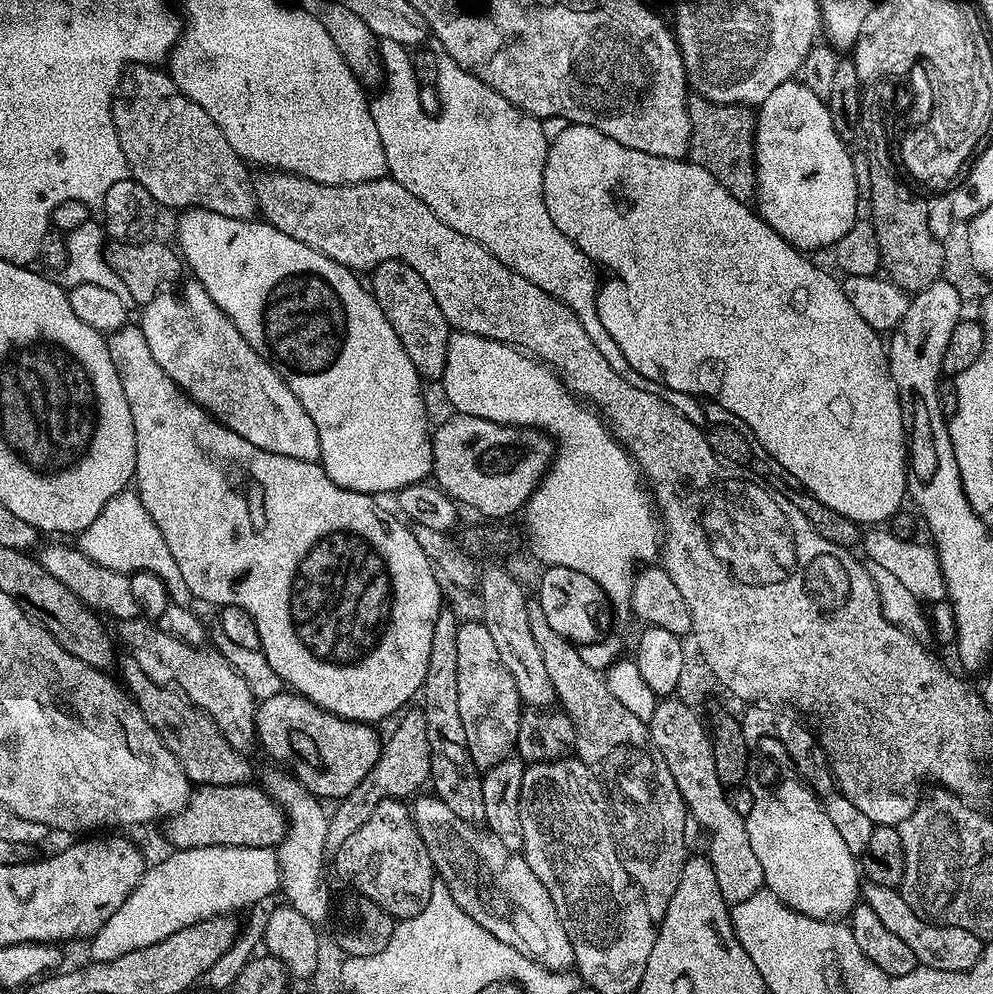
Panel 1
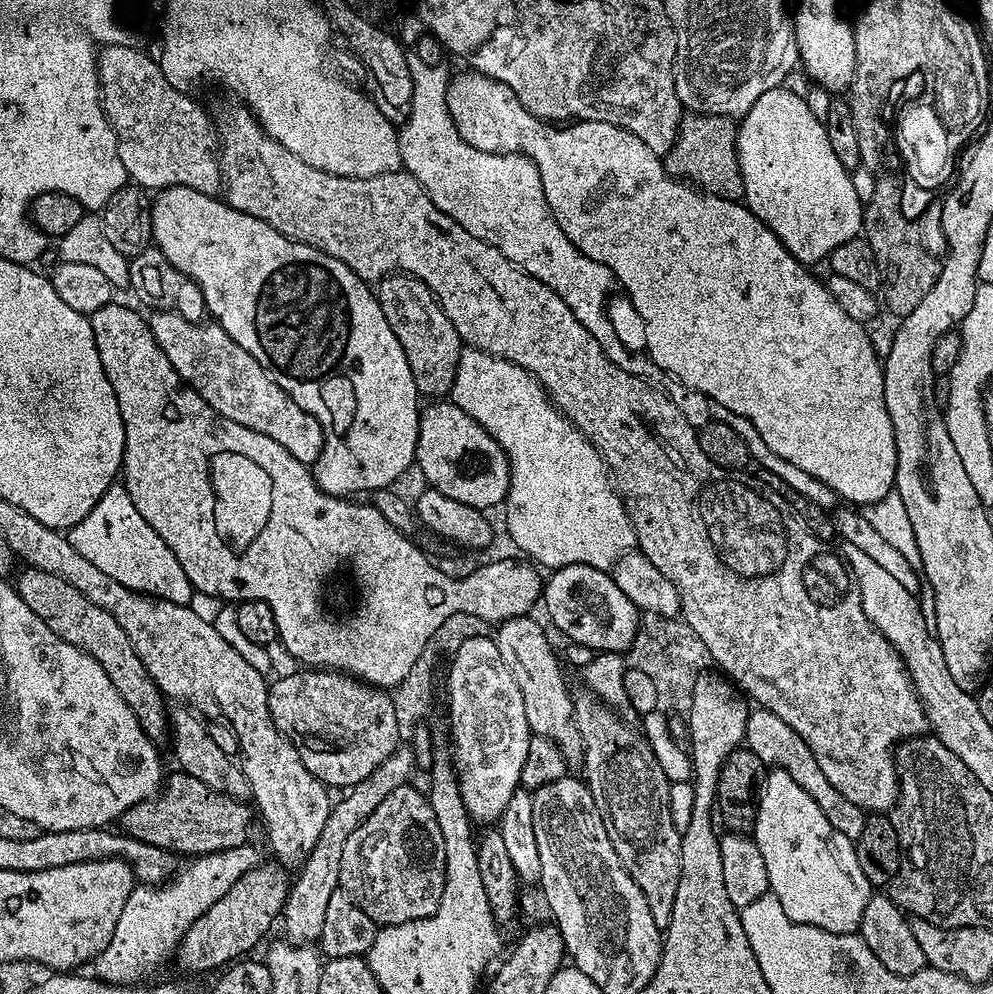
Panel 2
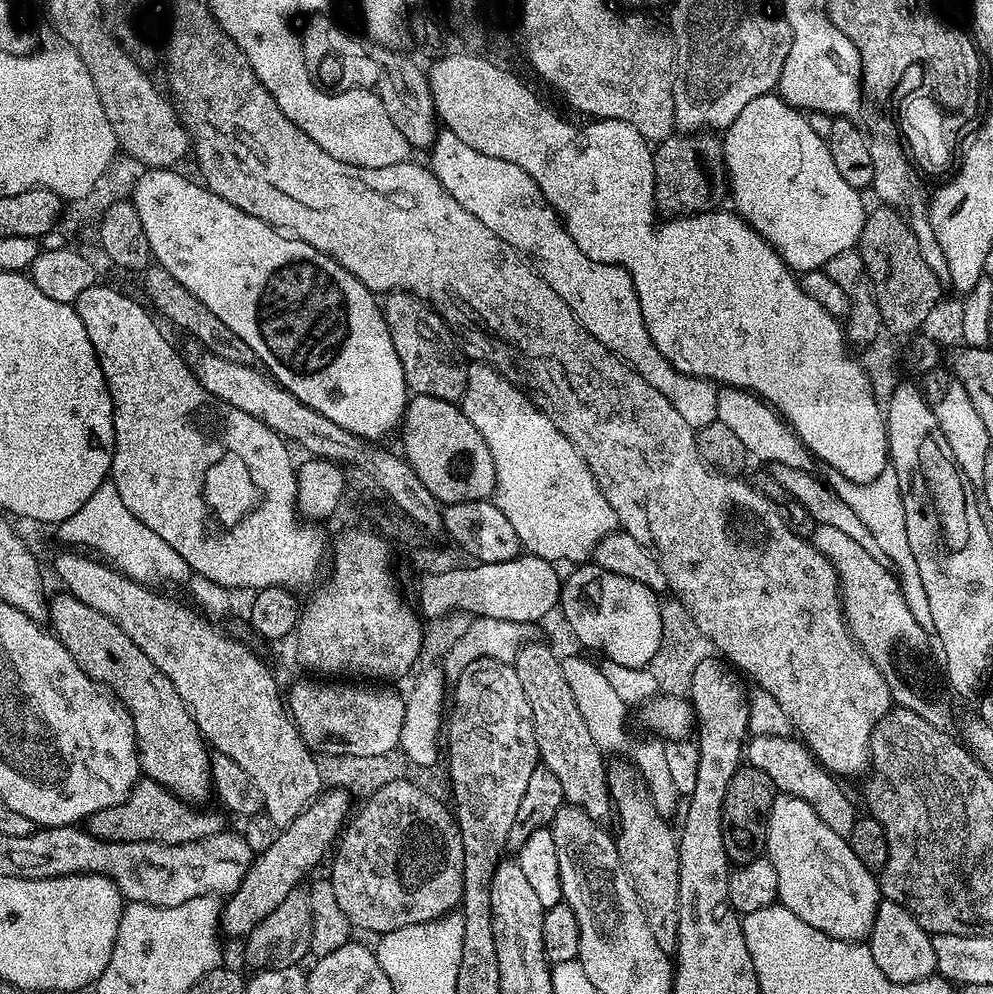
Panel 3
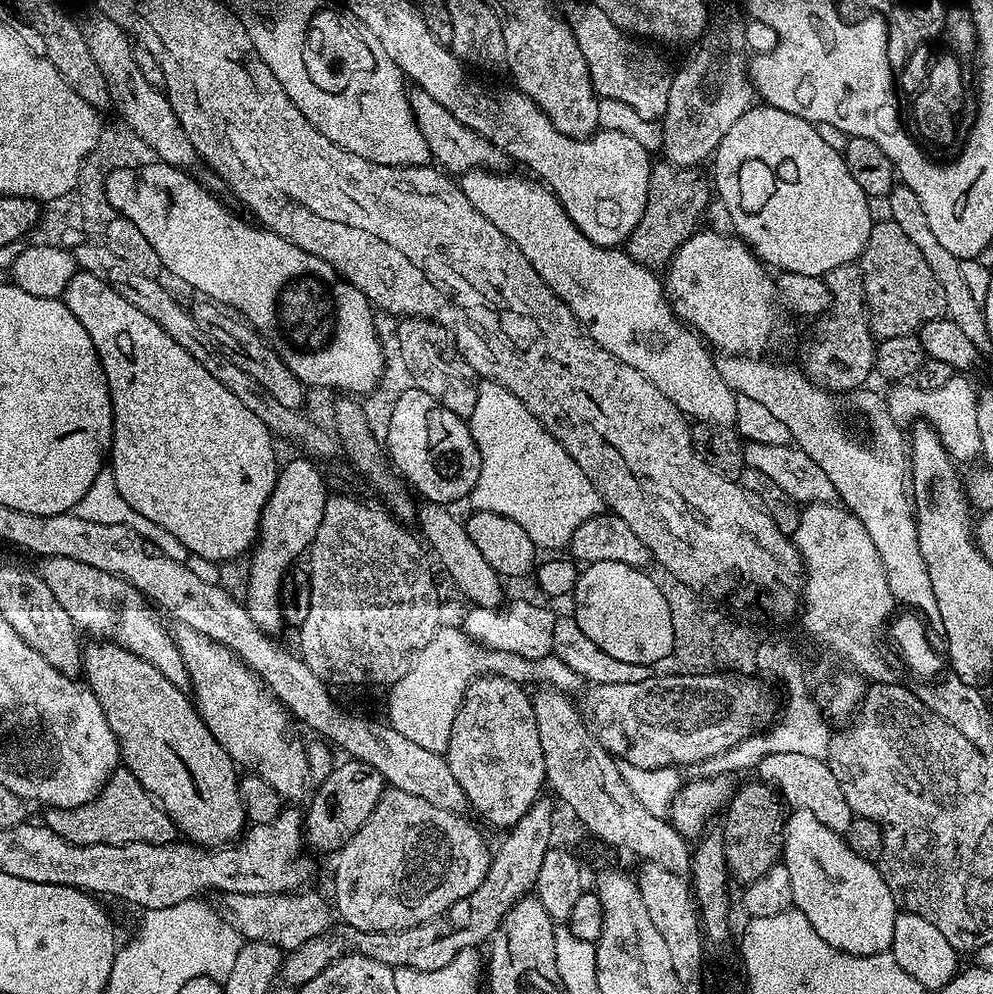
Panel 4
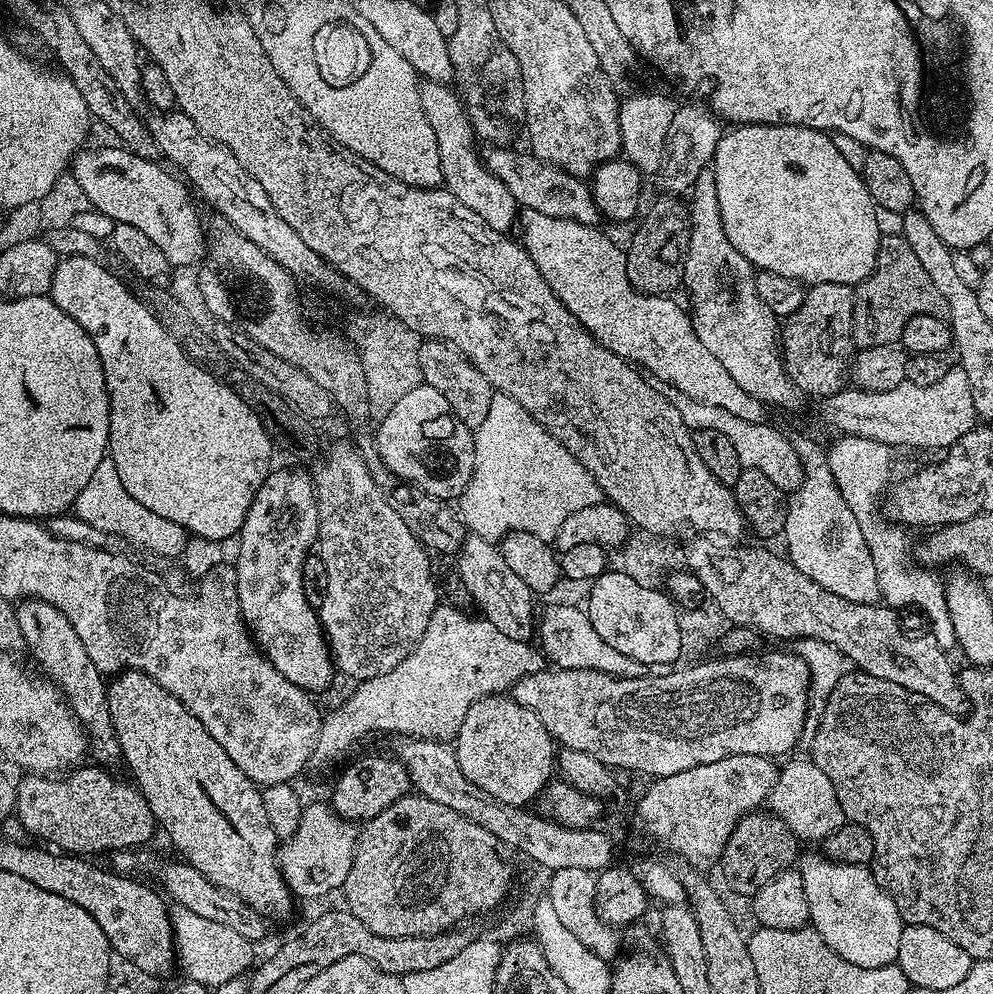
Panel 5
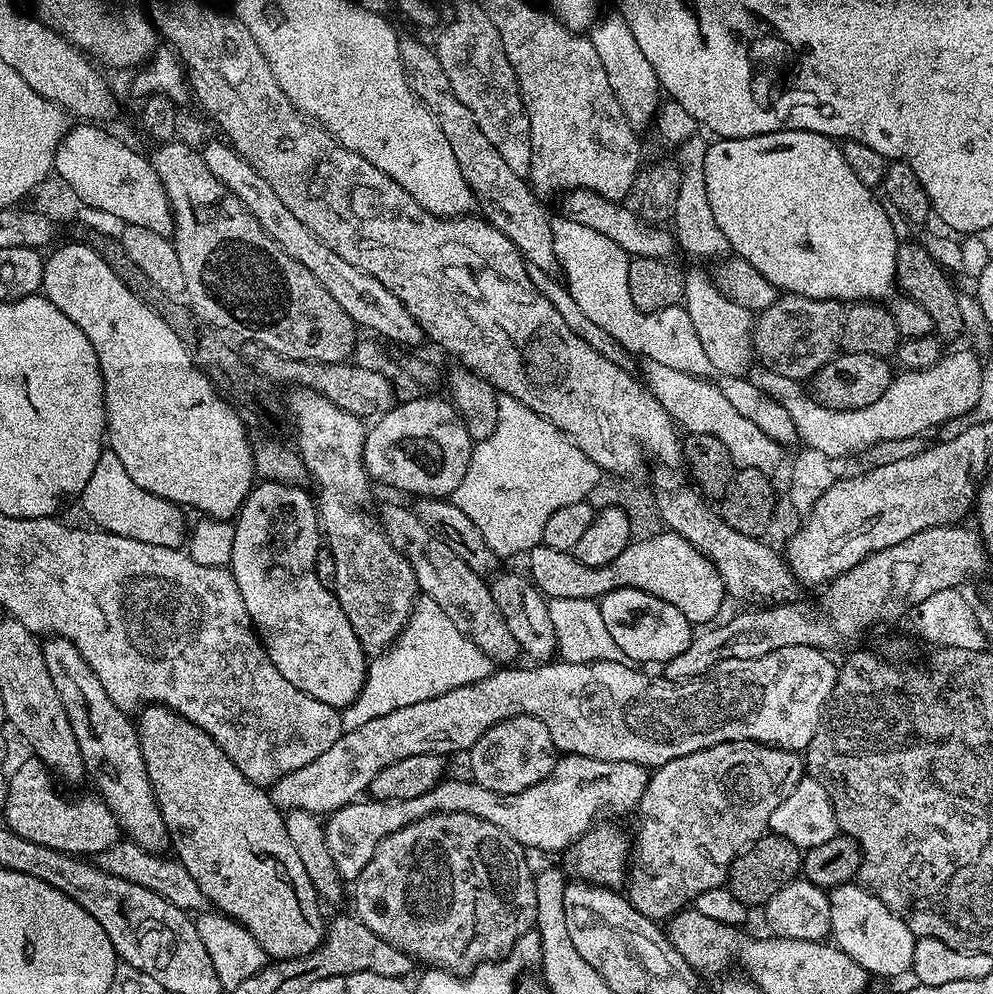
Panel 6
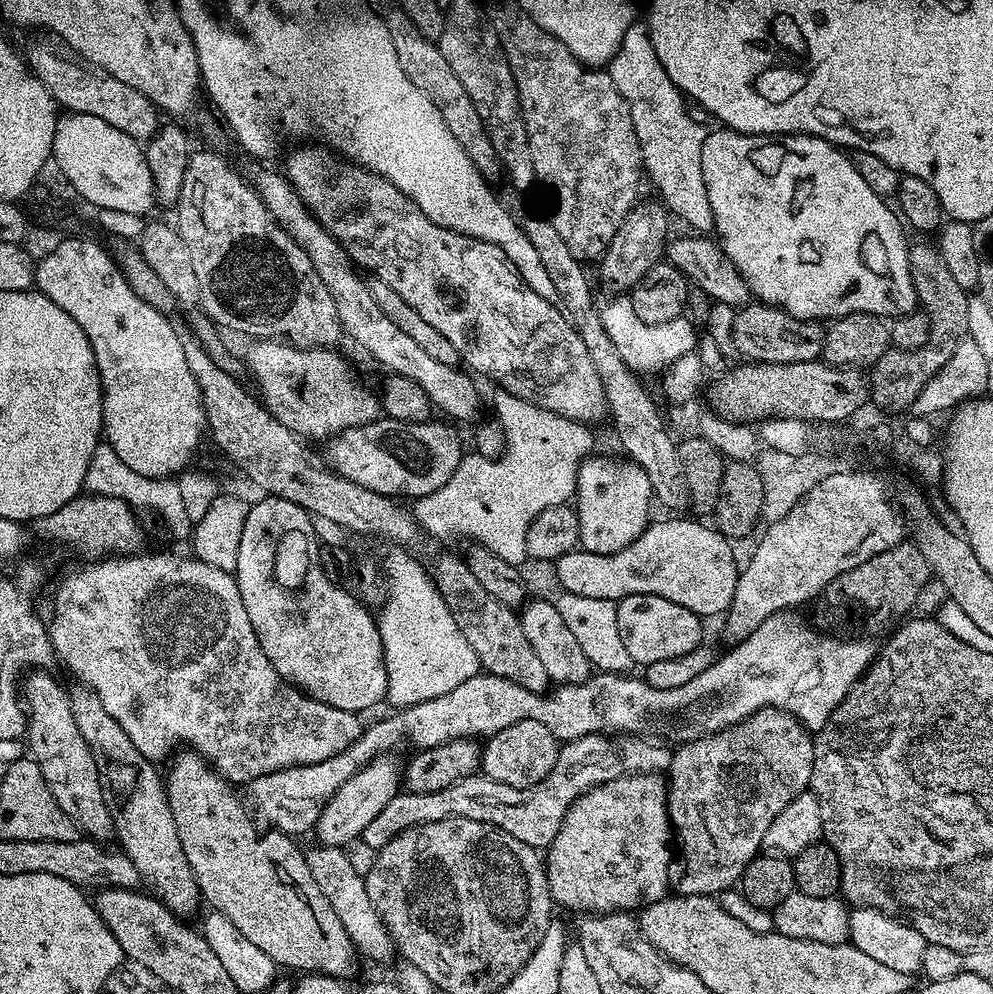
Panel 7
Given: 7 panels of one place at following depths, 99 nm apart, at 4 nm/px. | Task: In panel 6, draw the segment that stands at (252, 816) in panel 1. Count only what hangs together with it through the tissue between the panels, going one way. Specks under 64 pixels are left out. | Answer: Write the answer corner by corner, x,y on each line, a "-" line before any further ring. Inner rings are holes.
35,758
27,759
22,761
13,772
10,772
8,797
6,806
2,810
3,823
7,824
10,831
30,842
52,848
55,852
69,854
88,854
84,852
99,854
121,839
122,829
116,820
116,815
104,805
104,801
100,799
99,795
91,794
92,796
80,796
77,800
67,800
66,797
56,793
56,788
52,785
53,773
46,765

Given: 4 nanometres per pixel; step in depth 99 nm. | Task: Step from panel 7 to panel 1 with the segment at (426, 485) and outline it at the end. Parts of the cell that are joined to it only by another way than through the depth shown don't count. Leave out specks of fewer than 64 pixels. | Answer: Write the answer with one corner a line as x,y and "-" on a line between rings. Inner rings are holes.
452,414
449,420
435,425
431,433
432,441
432,476
438,487
452,497
457,505
473,508
484,516
493,516
493,521
500,522
503,516
512,516
521,511
534,490
540,485
540,479
552,467
554,441
547,432
538,428
515,428
509,424
490,422
477,416

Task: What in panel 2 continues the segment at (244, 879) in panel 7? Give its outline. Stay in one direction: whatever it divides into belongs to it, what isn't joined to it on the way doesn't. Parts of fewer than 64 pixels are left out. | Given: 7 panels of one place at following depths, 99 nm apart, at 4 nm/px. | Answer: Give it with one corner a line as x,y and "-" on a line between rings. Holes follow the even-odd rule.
25,567
23,571
14,580
16,593
20,595
22,602
26,602
26,606
30,606
30,610
34,610
34,614
38,614
38,618
42,618
42,622
46,622
46,626
50,626
50,630
58,634
58,638
90,654
90,658
94,658
94,662
98,662
98,666
106,670
106,678
110,678
110,682
114,682
114,690
118,690
118,694
126,698
126,706
134,710
142,730
146,730
151,740
159,741
160,735
163,732
165,735
166,732
166,697
154,678
150,678
146,666
142,666
142,658
138,658
134,646
130,646
126,630
122,630
122,626
118,626
115,618
102,610
102,606
94,606
94,602
90,602
90,598
86,598
82,590
74,590
74,586
62,582
62,578
46,574
37,568

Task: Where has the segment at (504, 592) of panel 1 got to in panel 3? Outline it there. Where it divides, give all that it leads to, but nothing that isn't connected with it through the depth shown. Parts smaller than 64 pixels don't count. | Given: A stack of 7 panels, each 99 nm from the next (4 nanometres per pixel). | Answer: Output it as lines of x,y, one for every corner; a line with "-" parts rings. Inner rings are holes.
529,642
518,650
514,667
518,674
518,682
522,682
522,690
526,690
526,702
530,702
539,763
549,768
558,777
558,782
562,782
562,794
569,805
581,808
597,822
603,821
603,816
613,811
608,795
605,753
601,752
594,738
590,738
590,730
586,730
586,721
582,719
582,714
578,710
578,702
574,702
574,694
570,690
570,685
566,683
566,674
560,665
561,657
555,656
546,645
536,643

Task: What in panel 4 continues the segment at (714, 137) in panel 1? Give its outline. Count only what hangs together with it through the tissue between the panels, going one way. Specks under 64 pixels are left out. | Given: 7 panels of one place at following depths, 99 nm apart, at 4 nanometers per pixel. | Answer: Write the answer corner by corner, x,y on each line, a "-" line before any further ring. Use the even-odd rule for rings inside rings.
667,162
653,163
646,210
626,241
626,251
634,263
653,270
664,270
671,265
676,251
697,231
696,219
703,214
704,207
714,200
713,185
705,176
696,168
677,168

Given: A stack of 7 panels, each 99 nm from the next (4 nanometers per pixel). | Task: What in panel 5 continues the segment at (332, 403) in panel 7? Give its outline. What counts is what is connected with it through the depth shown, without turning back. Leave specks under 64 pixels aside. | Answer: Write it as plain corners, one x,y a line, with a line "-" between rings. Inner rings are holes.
355,443
334,445
332,453
327,453
322,466
317,467
316,470
314,487
318,506
318,554
322,558
322,564
326,566
326,594
318,605
320,623
328,637
332,659
341,673
345,672
352,682
378,678
382,674
394,670
394,666
398,666
398,662
406,659
416,649
416,644
422,638
422,634
426,634
426,626
430,626
430,618
438,603
436,580
432,577
431,558
433,559
433,557
430,555
429,549
421,544
420,539
414,534
410,534
410,526
406,526
406,522
402,522
402,518
398,518
398,513
391,508
390,502
386,502
386,498
382,498
382,490
378,490
374,478
370,478
370,470

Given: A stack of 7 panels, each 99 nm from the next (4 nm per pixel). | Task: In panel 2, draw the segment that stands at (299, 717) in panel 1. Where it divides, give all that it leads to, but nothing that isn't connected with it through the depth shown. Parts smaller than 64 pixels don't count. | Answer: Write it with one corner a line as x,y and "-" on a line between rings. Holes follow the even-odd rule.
308,668
300,671
304,672
292,672
269,683
267,706
275,728
298,748
303,765
329,788
344,790
364,781
401,743
402,731
391,695
343,673

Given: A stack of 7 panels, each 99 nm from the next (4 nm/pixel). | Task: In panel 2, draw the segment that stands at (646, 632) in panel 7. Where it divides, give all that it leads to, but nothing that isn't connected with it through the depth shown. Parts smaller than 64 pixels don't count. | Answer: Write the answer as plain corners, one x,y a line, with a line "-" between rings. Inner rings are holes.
568,564
565,568
557,568
547,577
542,588
542,608
548,611
552,624
564,636
569,636
576,644
584,648
593,648
596,654
624,654
636,640
636,631
640,628
642,613
640,609
618,590
611,575
603,568
586,566
585,564

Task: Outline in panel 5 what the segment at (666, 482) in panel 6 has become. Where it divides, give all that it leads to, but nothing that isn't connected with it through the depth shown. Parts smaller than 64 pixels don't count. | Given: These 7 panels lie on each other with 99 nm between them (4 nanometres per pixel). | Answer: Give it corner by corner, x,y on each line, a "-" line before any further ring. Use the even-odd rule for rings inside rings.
696,534
693,537
692,545
687,545
686,548
690,557
690,570
699,577
701,587
707,595
708,592
712,595
712,604
729,625
755,628
762,634
769,632
788,642
801,637
818,639
843,652
859,671
874,678
883,678
885,682
898,682
898,686
906,686
911,692
922,694
948,712
964,714
969,711
969,697
968,700
964,697
965,685
956,677
956,672
948,661
949,653
936,643
931,634
919,636
916,632
907,632
897,609
880,602
859,604
838,598
838,594
830,594
830,590
818,586
814,578
806,578
806,574
802,574
802,570
798,570
798,566
794,566
787,556
778,555
771,547
763,548
760,544
752,544
749,548
739,548
732,544
736,542
725,542
712,534

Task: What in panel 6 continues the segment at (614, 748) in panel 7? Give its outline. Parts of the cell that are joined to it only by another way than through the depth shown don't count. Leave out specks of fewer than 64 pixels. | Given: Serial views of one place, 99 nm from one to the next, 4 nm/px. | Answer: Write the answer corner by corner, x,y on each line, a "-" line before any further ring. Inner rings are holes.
564,754
557,759
556,765
534,786
522,790
518,794
500,796
494,790
486,790
486,786
473,782
471,779
451,780
445,778
436,784
426,794
418,794
418,798
409,800
374,800
371,798
361,799
359,802
347,804
327,817
324,824
324,834
330,854
340,870
341,877
355,878
360,875
360,871
372,861
372,856
376,852
376,847
390,834
405,828
410,822
416,822
427,816
432,816
435,812
442,814
474,814
486,822
494,822
502,830
510,834
510,838
523,844
525,849
537,848
540,852
560,852
572,847
580,837
597,823
600,808
604,812
626,812
630,808
635,809
639,805
642,794
648,785
649,769
643,764
634,762
610,762
609,760
599,760
589,756
573,756

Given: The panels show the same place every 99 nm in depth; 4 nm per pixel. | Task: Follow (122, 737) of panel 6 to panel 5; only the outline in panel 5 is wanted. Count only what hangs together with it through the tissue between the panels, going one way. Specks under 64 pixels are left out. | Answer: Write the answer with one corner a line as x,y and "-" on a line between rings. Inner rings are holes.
35,598
19,601
15,605
15,610
26,652
36,659
35,667
59,686
60,693
72,707
72,713
78,718
85,736
88,737
88,752
96,759
93,761
100,766
112,766
108,764
119,761
122,755
108,705
105,673
100,672
98,666
94,666
90,654
86,654
86,646
82,646
82,638
78,638
74,626
70,626
62,610
50,606
50,602
42,602

